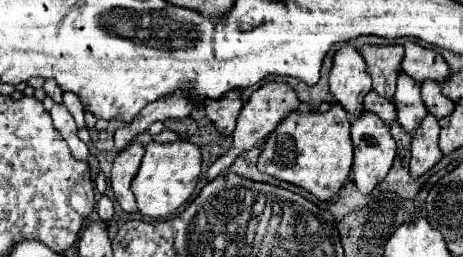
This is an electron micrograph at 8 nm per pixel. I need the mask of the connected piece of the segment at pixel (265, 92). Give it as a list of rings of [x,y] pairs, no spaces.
[[[268,82],[268,84],[260,86],[258,90],[254,90],[252,96],[250,96],[250,100],[244,104],[244,108],[242,108],[242,112],[238,116],[232,148],[210,166],[208,180],[214,180],[216,176],[224,174],[242,152],[254,148],[258,142],[264,142],[268,138],[268,134],[288,116],[288,112],[296,112],[296,110],[300,110],[300,100],[298,100],[296,92],[288,84],[284,84],[284,82]]]

